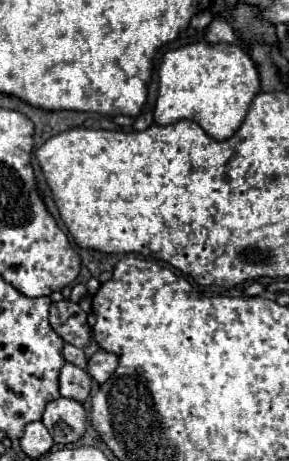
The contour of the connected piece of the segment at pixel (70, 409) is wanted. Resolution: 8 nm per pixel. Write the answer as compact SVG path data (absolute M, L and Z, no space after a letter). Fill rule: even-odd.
M60 397L48 403L42 423L46 425L48 433L58 445L70 445L70 443L76 443L84 435L86 411L82 403Z

